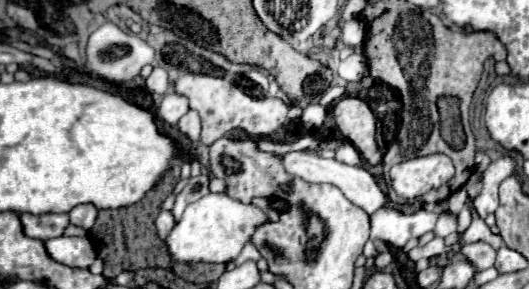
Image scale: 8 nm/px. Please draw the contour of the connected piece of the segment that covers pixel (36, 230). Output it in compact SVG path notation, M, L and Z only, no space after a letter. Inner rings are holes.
M22 213L20 215L22 227L24 227L24 235L32 237L32 239L52 239L52 237L60 237L66 229L68 215L66 213L46 213L46 215L32 215L32 213Z

